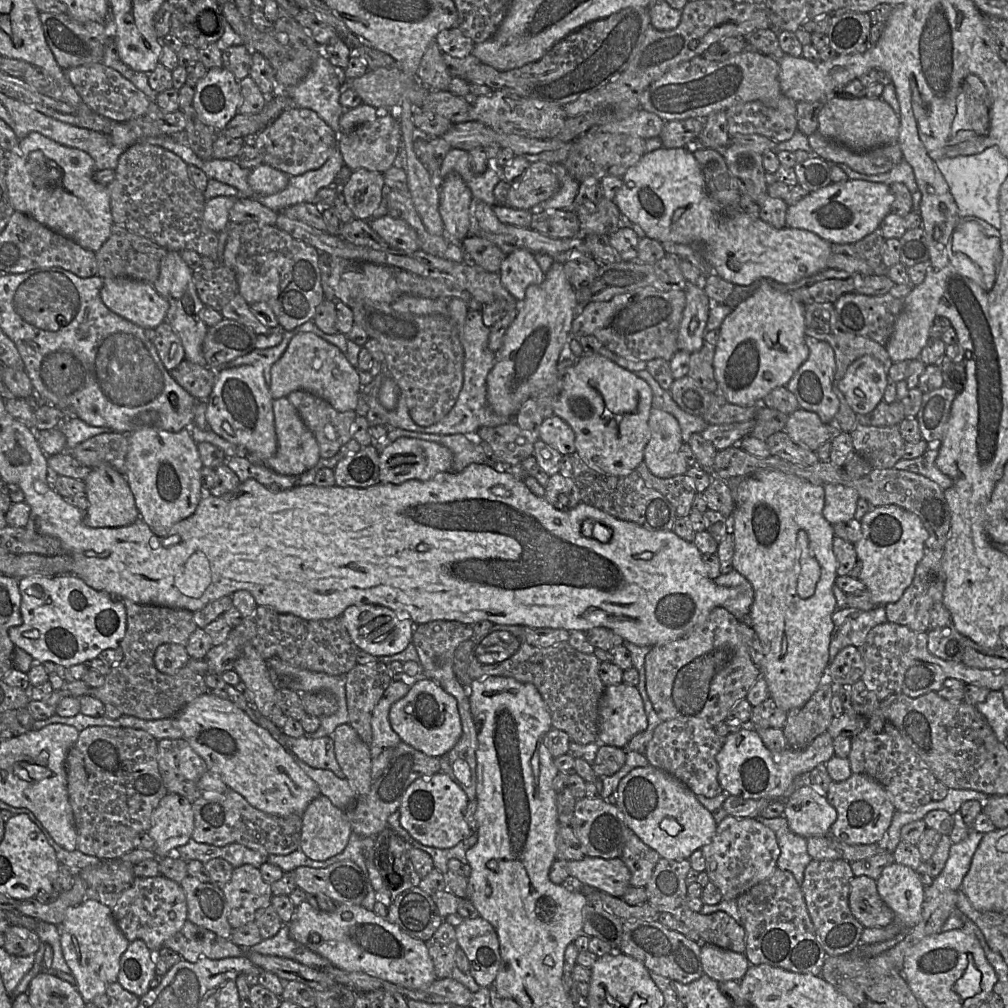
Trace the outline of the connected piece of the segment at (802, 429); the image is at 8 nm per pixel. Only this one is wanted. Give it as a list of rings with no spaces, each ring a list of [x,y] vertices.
[[[799,408],[788,416],[784,432],[804,449],[816,451],[826,441],[839,434],[834,424],[824,423],[815,412]]]

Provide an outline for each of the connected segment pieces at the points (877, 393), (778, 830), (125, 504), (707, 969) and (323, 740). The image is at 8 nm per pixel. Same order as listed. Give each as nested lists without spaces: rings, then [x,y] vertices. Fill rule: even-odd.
[[[870,355],[855,360],[838,383],[849,406],[857,415],[873,411],[883,400],[888,385],[888,371]]]
[[[784,816],[776,818],[757,817],[758,821],[774,831],[780,848],[777,868],[793,874],[798,884],[804,879],[804,871],[812,857],[807,851],[807,838],[794,833]]]
[[[101,464],[92,468],[83,481],[85,481],[85,494],[88,500],[88,508],[84,512],[83,519],[86,526],[91,528],[124,527],[139,518],[133,493],[121,472],[110,465]]]
[[[709,943],[701,947],[700,956],[704,973],[717,982],[739,982],[750,966],[744,953],[725,950]]]
[[[305,734],[299,738],[280,735],[278,742],[292,755],[312,768],[324,769],[333,772],[338,778],[346,779],[337,762],[334,743],[331,737],[311,738]]]

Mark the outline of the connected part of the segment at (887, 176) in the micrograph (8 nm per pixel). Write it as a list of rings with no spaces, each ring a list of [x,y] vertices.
[[[904,159],[895,167],[893,167],[890,171],[874,175],[859,173],[843,163],[829,163],[830,167],[833,164],[837,164],[847,174],[849,179],[880,182],[887,185],[891,185],[896,182],[904,184],[909,189],[912,195],[913,211],[918,212],[922,195],[918,189],[912,167]]]

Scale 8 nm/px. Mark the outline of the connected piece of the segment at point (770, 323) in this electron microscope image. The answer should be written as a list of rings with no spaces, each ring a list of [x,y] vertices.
[[[762,281],[758,289],[736,306],[719,328],[715,346],[713,367],[719,393],[731,404],[759,406],[773,389],[786,386],[796,371],[809,357],[805,338],[805,305],[788,293],[774,289],[768,281]]]

